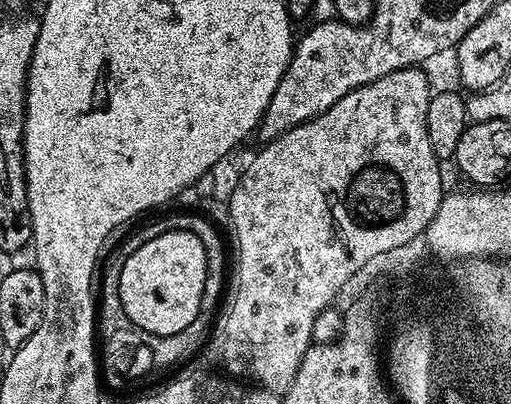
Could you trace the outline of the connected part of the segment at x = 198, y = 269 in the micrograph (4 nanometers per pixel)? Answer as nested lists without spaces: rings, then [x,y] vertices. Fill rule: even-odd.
[[[174,230],[150,238],[150,242],[137,244],[125,255],[120,271],[118,295],[124,313],[142,330],[159,336],[184,333],[186,326],[201,319],[204,287],[208,277],[206,250],[198,234]]]

